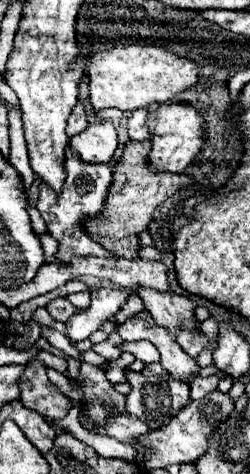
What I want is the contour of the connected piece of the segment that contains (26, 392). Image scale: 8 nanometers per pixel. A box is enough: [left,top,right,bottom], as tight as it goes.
[19,362,71,420]

